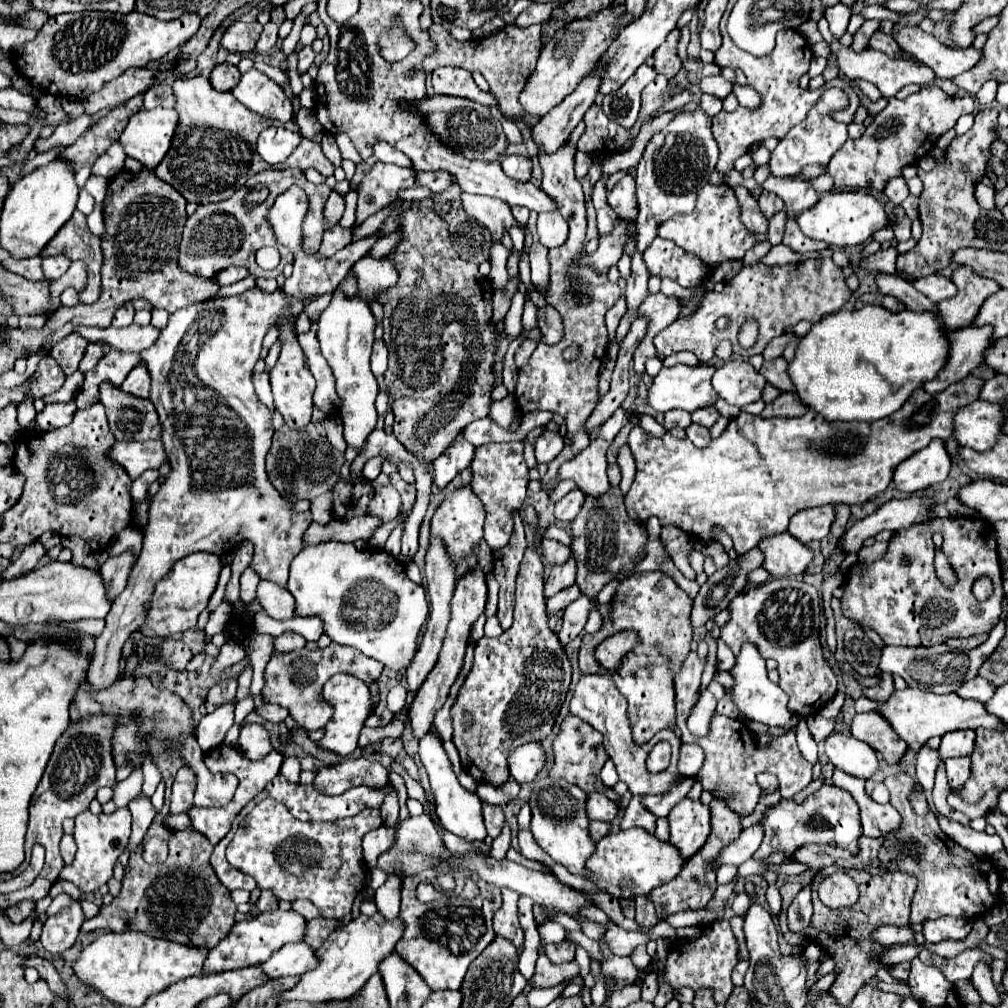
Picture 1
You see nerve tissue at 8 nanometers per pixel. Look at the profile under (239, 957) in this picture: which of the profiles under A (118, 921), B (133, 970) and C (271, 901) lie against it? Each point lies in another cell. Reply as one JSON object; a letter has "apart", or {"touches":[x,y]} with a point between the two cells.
{"A":{"touches":[224,936]},"B":{"touches":[203,961]},"C":{"touches":[270,910]}}

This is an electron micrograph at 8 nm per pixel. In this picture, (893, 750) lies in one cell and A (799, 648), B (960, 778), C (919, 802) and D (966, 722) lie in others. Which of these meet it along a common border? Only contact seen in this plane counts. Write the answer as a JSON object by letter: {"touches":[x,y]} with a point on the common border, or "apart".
{"A":"apart","B":"apart","C":"apart","D":{"touches":[888,723]}}

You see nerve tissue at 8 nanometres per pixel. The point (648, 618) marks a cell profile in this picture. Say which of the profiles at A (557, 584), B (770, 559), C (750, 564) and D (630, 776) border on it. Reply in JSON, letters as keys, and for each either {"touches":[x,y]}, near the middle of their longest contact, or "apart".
{"A":"apart","B":"apart","C":{"touches":[690,614]},"D":{"touches":[628,715]}}

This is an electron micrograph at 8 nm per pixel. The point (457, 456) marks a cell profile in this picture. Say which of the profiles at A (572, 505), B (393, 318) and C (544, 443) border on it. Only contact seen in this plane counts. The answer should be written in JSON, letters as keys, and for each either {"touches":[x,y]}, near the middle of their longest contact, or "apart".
{"A":"apart","B":{"touches":[448,446]},"C":"apart"}

